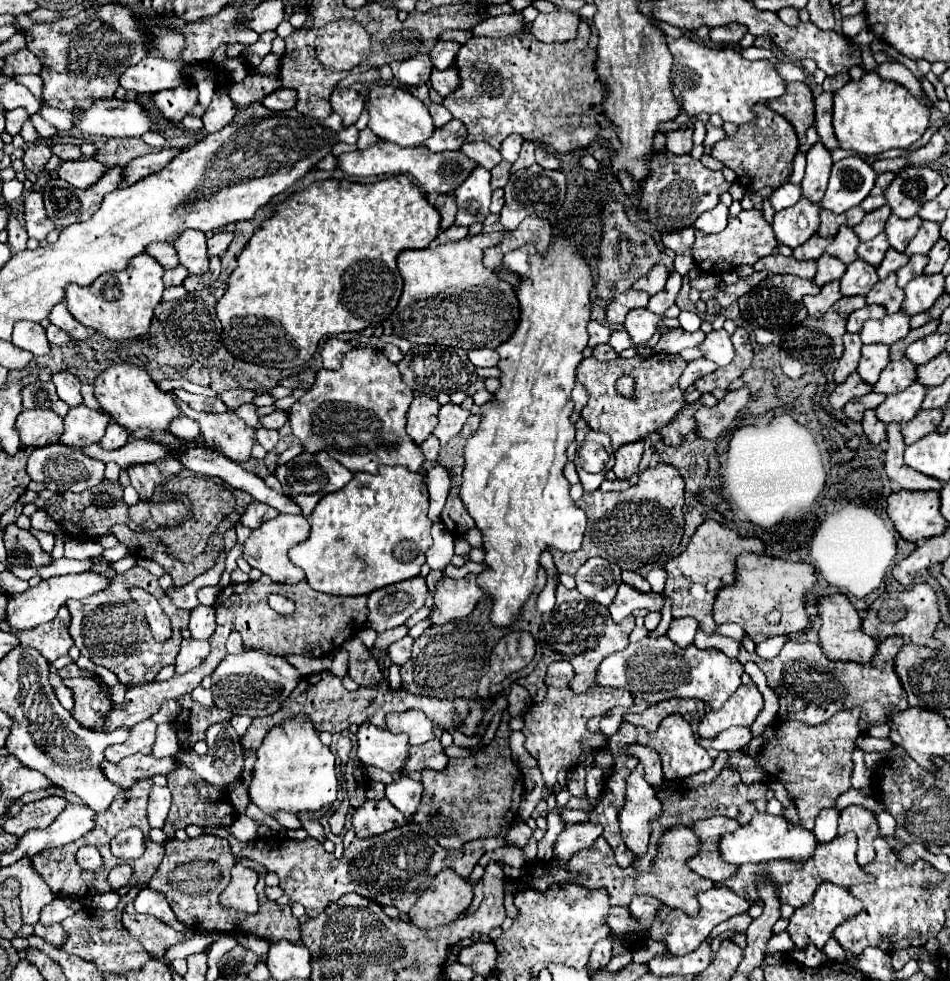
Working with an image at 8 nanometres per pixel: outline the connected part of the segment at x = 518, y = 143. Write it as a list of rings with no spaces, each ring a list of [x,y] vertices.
[[[510,134],[510,136],[502,142],[502,146],[500,146],[500,154],[502,154],[502,158],[504,158],[506,162],[512,164],[512,162],[518,158],[518,152],[520,152],[520,148],[522,148],[522,142],[524,142],[522,136],[518,136],[518,134]]]

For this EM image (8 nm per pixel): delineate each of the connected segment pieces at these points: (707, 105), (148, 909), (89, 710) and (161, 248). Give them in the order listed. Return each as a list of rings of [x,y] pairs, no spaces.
[[[680,36],[668,44],[676,58],[676,66],[671,73],[672,91],[682,110],[692,118],[702,112],[720,114],[724,122],[736,126],[754,120],[752,106],[758,102],[768,102],[784,94],[786,82],[778,76],[774,66],[766,60],[746,60],[740,50],[728,48],[708,48],[702,42],[696,42],[688,36]]]
[[[142,888],[138,892],[138,896],[134,898],[134,906],[136,906],[138,912],[152,914],[158,920],[162,920],[164,924],[168,924],[174,930],[178,930],[178,932],[184,930],[184,926],[176,920],[174,912],[172,912],[172,908],[170,908],[170,904],[166,900],[166,896],[160,894],[160,892],[156,892],[156,890],[152,890],[152,888]]]
[[[66,678],[66,686],[74,692],[72,716],[88,728],[104,728],[106,714],[112,710],[112,700],[96,678]]]
[[[150,244],[146,248],[146,252],[156,258],[166,270],[172,270],[176,266],[180,266],[178,262],[178,256],[176,256],[176,248],[172,244]]]

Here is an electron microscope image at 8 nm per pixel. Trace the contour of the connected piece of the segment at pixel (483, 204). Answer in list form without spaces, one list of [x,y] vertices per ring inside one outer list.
[[[482,166],[474,168],[474,172],[456,188],[454,196],[458,200],[458,226],[472,226],[476,222],[484,222],[490,214],[490,172]]]

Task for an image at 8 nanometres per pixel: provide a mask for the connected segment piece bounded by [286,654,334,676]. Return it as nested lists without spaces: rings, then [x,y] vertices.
[[[326,654],[324,658],[314,658],[314,660],[308,660],[308,658],[302,658],[302,656],[286,656],[290,662],[294,662],[294,666],[298,668],[298,672],[302,676],[308,676],[308,674],[314,674],[314,672],[324,672],[324,670],[330,670],[332,666],[332,660],[334,660],[334,654]]]

